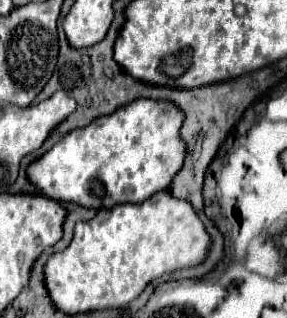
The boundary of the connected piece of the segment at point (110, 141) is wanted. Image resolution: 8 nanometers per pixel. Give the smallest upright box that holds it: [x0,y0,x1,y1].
[26,98,184,208]

